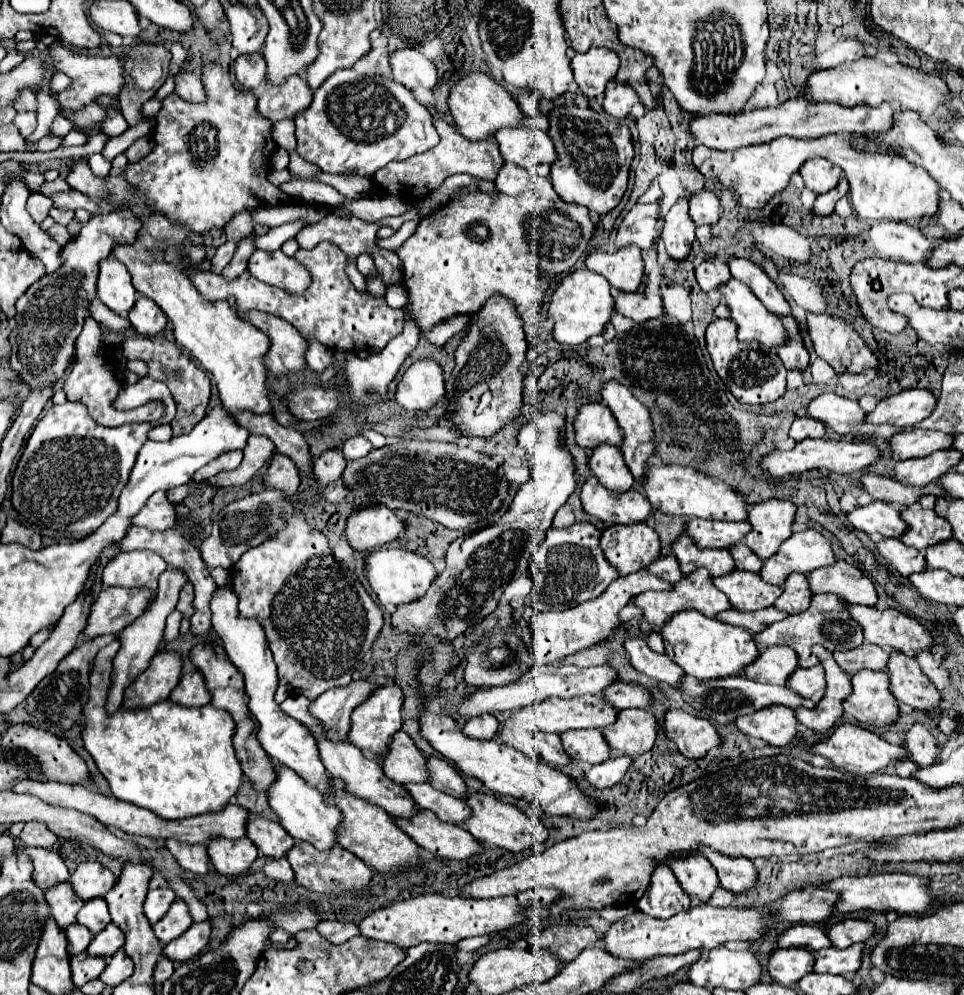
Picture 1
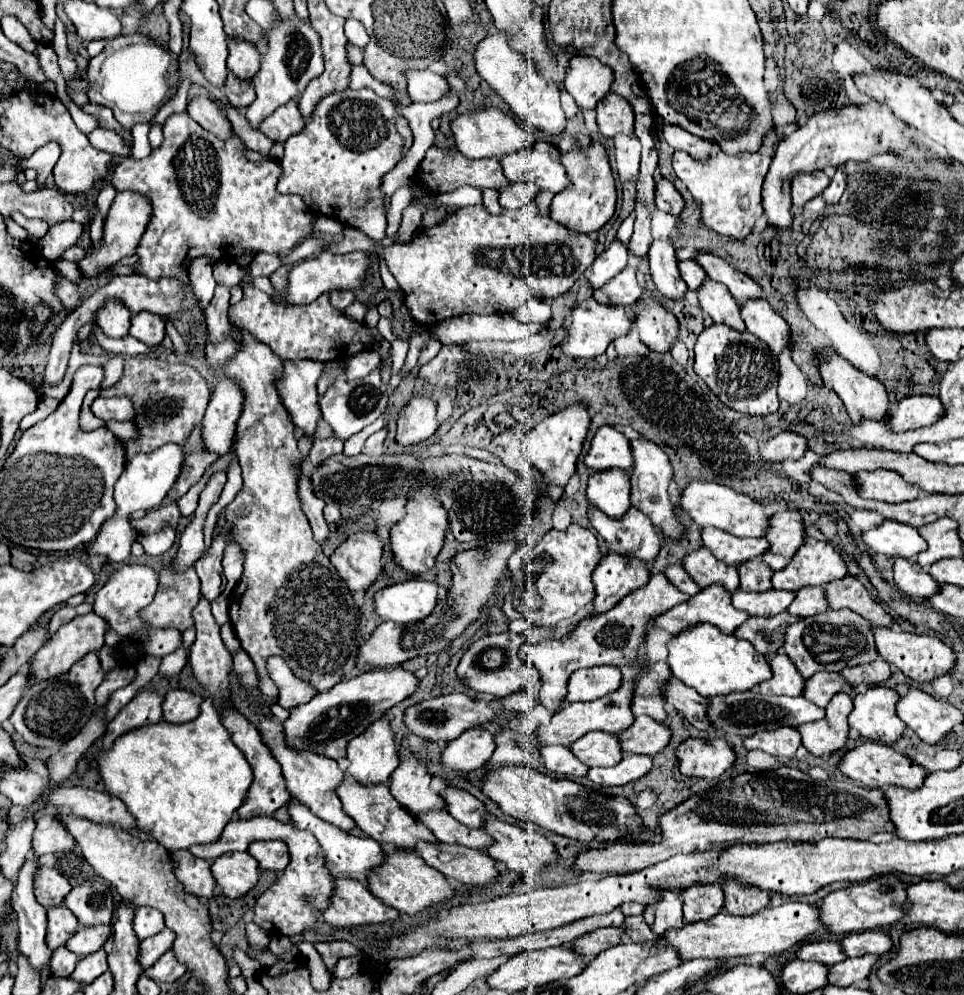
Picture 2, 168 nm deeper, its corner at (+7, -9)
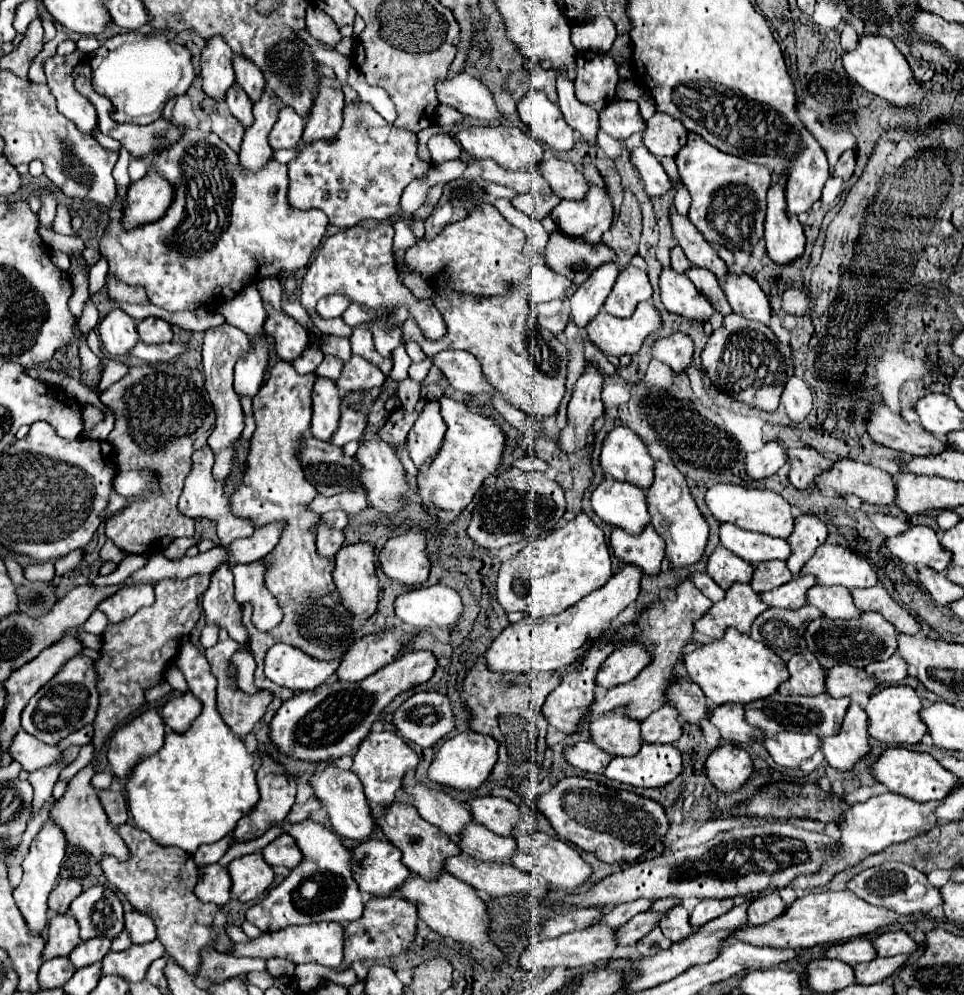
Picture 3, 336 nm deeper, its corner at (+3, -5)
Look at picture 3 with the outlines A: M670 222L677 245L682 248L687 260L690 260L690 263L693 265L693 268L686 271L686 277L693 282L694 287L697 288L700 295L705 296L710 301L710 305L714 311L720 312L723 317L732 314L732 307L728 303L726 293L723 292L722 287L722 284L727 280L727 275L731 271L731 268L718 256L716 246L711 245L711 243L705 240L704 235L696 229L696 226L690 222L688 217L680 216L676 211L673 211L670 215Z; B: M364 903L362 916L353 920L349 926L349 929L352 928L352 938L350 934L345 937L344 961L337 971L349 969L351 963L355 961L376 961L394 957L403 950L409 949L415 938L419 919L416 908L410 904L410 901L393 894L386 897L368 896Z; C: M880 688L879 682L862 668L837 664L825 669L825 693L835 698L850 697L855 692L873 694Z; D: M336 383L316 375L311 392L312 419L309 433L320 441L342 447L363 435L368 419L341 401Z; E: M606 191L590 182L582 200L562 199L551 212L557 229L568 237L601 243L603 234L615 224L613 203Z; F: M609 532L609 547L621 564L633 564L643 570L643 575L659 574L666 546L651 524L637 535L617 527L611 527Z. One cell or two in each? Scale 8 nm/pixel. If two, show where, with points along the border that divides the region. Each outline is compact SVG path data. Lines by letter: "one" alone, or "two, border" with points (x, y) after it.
A: two, border (693, 267), (697, 266), (708, 269), (721, 284)
B: one
C: one
D: two, border (344, 404), (340, 408), (337, 427), (330, 440)
E: one
F: one

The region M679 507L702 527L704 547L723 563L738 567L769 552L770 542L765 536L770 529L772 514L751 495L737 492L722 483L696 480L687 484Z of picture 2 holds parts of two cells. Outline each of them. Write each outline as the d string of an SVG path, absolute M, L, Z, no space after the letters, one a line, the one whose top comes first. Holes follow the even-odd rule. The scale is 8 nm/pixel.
M696 480L687 484L681 495L679 507L703 528L713 527L733 536L763 538L770 529L771 513L765 505L749 494L737 492L722 483Z
M707 527L701 532L703 545L716 559L731 566L739 566L750 559L759 559L769 552L766 537L738 537L719 528Z

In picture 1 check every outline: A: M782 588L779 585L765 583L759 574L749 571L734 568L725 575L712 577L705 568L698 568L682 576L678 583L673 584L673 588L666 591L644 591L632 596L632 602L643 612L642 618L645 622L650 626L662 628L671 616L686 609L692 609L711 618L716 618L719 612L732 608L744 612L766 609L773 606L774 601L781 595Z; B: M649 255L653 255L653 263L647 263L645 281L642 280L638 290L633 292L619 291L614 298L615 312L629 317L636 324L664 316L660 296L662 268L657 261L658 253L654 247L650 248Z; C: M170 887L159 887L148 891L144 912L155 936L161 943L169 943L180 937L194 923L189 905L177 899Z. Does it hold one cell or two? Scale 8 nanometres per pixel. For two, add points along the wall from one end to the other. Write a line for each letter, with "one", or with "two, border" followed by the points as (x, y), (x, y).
A: two, border (712, 577), (709, 580), (726, 596), (728, 603), (732, 607)
B: one
C: two, border (176, 900), (164, 914), (151, 925)

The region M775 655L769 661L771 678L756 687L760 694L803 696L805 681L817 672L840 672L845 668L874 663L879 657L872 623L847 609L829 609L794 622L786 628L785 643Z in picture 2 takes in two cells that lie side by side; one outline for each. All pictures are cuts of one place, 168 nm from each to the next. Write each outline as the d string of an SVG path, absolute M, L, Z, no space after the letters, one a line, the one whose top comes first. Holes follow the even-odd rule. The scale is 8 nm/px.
M829 609L794 622L786 628L785 643L780 652L790 658L805 681L817 672L840 672L845 668L874 663L879 657L872 623L847 609Z
M776 653L770 663L772 676L765 683L761 683L756 689L760 694L773 696L803 696L805 691L805 679L796 665L784 653Z

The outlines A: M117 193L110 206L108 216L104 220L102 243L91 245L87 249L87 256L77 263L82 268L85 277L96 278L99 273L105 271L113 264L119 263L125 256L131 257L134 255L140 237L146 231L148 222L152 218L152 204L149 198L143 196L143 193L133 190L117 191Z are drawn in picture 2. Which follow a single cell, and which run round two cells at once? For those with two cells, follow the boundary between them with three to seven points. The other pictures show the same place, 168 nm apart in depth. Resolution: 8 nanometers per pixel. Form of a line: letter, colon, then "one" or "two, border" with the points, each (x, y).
A: one

